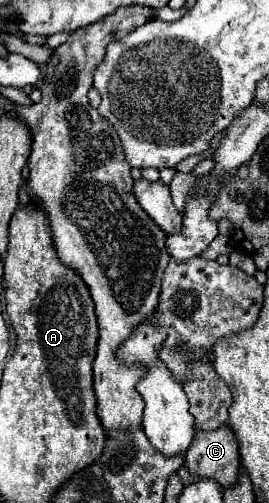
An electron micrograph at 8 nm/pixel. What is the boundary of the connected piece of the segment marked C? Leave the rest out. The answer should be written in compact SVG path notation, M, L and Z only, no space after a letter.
M229 425L213 431L199 431L185 457L187 467L199 479L215 479L221 487L233 487L241 471L239 441Z

